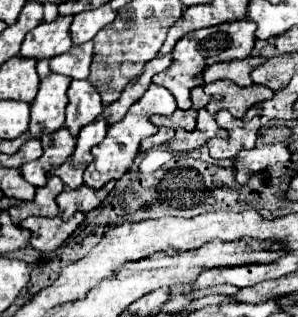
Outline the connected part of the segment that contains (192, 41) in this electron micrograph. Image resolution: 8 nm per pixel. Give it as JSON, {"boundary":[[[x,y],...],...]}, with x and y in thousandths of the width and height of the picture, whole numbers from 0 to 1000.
{"boundary":[[[802,63],[802,69],[755,69],[755,76],[728,76],[708,88],[681,88],[681,95],[654,95],[641,107],[621,107],[581,151],[581,202],[513,240],[513,265],[527,271],[554,271],[594,315],[594,341],[607,347],[634,347],[641,341],[641,315],[634,315],[634,290],[641,278],[668,271],[674,259],[674,233],[695,208],[728,202],[728,196],[768,196],[768,189],[809,189],[829,183],[849,158],[856,139],[856,76],[842,63]]]}

